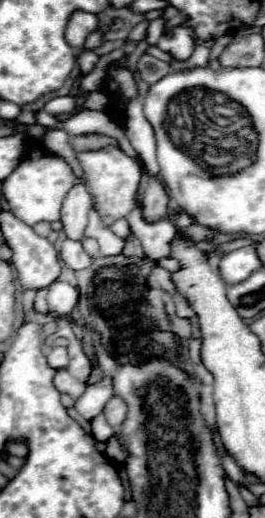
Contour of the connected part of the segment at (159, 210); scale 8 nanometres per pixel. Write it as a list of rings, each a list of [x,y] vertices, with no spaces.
[[[149,178],[149,188],[147,188],[147,194],[143,198],[141,212],[143,212],[143,220],[149,222],[149,224],[153,224],[155,220],[165,218],[165,214],[167,214],[167,196],[163,192],[161,180]]]

